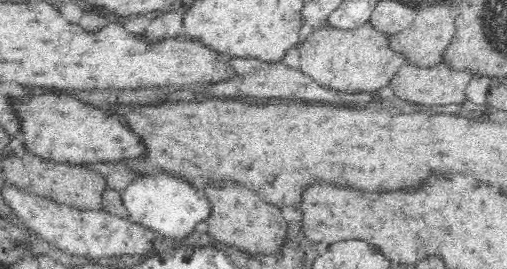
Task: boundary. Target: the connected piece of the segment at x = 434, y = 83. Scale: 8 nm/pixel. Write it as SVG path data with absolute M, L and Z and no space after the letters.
M404 60L402 67L398 69L391 79L389 86L393 93L402 99L421 105L446 105L461 103L466 99L466 87L473 76L470 68L455 68L442 61L438 65L417 66Z

